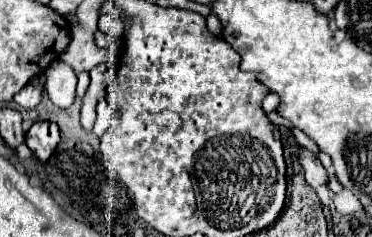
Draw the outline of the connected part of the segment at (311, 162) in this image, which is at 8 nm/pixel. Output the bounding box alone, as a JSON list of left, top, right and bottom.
[298,150,328,190]

